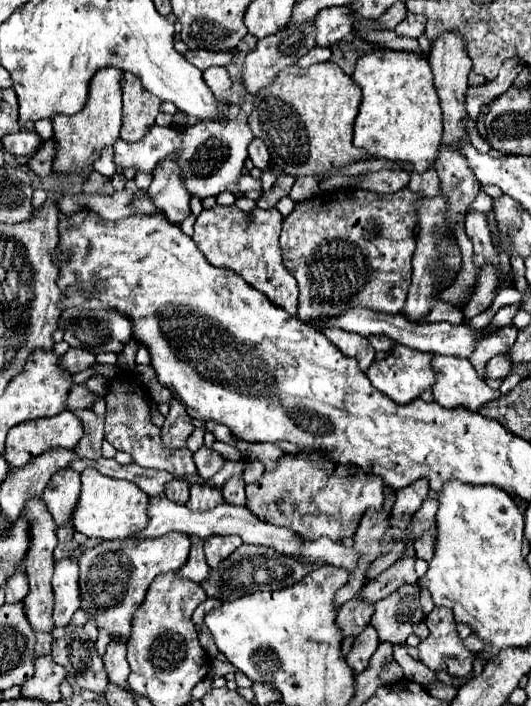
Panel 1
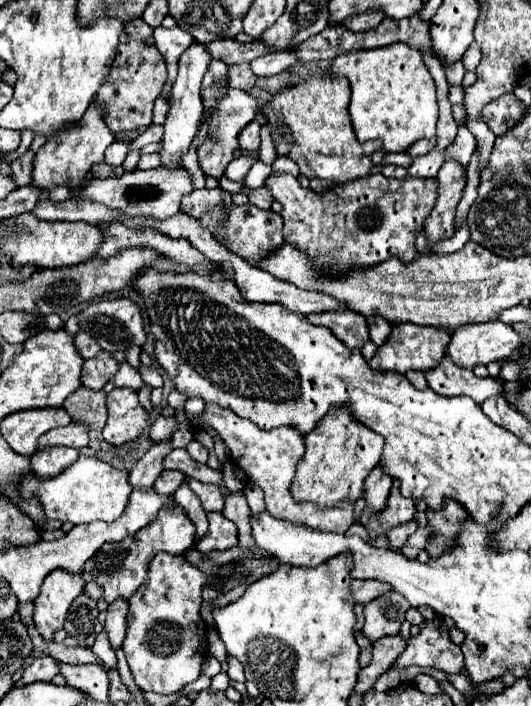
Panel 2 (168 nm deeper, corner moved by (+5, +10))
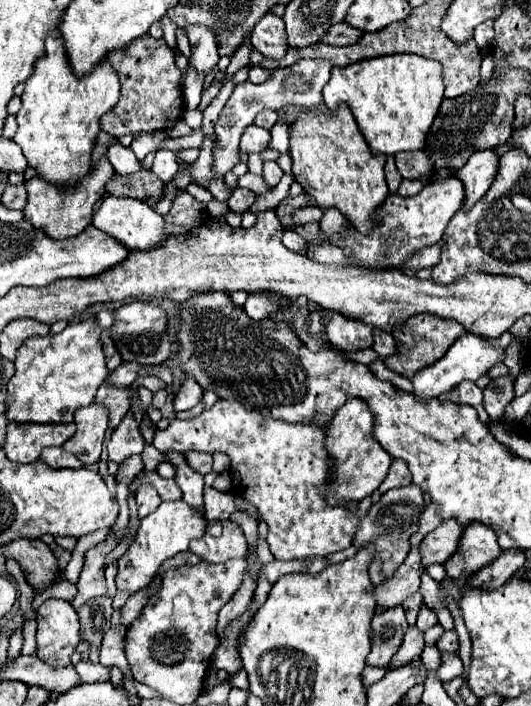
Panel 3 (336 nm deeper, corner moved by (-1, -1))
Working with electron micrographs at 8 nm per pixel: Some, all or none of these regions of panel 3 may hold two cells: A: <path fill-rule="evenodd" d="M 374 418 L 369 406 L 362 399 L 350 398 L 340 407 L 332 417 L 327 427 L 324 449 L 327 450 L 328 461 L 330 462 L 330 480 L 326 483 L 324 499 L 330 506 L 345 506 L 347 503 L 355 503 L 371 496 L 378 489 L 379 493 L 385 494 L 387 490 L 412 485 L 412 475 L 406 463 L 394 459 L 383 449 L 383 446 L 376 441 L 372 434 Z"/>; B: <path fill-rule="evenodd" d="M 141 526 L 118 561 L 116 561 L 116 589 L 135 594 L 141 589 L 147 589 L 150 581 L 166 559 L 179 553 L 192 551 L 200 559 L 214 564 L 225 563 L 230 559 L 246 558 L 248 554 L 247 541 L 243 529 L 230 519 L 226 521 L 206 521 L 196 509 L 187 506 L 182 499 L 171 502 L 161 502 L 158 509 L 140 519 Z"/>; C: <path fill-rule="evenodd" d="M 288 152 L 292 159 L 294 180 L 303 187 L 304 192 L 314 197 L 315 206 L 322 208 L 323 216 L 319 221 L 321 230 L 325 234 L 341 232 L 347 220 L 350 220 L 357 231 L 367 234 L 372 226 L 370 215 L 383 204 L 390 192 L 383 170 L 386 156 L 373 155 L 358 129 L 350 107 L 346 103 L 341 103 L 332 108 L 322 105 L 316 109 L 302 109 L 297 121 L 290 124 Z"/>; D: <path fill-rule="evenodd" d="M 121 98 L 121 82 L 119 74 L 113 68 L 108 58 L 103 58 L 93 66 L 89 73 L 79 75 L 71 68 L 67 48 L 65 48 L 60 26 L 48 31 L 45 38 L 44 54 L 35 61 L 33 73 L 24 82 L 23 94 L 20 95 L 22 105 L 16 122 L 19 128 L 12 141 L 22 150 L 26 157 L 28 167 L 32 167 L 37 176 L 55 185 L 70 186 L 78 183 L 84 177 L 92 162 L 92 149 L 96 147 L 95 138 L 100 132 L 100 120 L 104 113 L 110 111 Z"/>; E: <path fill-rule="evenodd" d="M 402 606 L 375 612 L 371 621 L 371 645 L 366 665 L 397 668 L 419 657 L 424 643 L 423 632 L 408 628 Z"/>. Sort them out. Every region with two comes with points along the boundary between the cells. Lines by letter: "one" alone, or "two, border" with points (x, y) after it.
A: two, border (392, 460), (386, 474), (378, 488)
B: two, border (208, 522), (204, 528), (204, 533), (188, 545), (189, 550)
C: two, border (322, 208), (334, 206), (347, 219)
D: one
E: two, border (408, 628), (387, 664), (388, 667)

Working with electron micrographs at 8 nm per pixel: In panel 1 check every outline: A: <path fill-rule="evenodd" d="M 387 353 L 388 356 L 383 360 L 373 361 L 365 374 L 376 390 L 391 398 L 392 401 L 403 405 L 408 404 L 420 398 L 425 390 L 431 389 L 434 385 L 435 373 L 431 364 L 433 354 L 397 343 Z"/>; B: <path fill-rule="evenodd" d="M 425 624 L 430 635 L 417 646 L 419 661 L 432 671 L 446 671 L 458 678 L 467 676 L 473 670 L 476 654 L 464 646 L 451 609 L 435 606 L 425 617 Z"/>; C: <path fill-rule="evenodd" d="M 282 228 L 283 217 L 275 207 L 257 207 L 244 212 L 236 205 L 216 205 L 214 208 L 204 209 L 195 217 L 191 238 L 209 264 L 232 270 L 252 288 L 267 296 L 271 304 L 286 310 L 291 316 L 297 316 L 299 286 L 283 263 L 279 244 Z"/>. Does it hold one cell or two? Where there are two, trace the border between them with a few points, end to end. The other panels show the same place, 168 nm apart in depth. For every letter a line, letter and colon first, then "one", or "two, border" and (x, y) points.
A: one
B: one
C: one

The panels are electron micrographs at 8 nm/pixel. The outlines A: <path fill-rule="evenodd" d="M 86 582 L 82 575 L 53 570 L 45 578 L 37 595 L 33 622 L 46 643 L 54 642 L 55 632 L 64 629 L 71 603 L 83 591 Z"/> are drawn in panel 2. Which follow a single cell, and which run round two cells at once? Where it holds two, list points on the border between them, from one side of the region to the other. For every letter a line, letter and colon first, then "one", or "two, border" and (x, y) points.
A: one

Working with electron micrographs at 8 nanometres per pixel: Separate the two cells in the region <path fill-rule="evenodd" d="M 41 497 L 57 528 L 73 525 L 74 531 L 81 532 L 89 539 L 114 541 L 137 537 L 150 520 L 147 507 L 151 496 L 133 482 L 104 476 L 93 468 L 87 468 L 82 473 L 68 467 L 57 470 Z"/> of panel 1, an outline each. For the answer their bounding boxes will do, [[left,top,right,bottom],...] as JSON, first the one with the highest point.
[[41,467,81,528],[71,468,151,541]]

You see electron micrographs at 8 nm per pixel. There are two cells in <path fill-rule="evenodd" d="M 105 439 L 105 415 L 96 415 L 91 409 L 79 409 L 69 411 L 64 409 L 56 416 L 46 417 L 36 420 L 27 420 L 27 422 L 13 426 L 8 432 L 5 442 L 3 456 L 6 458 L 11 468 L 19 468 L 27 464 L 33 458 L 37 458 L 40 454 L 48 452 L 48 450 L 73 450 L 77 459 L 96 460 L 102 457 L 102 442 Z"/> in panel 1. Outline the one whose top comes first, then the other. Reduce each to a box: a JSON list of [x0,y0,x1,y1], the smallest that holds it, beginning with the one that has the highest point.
[[3,409,83,468],[73,409,105,460]]

